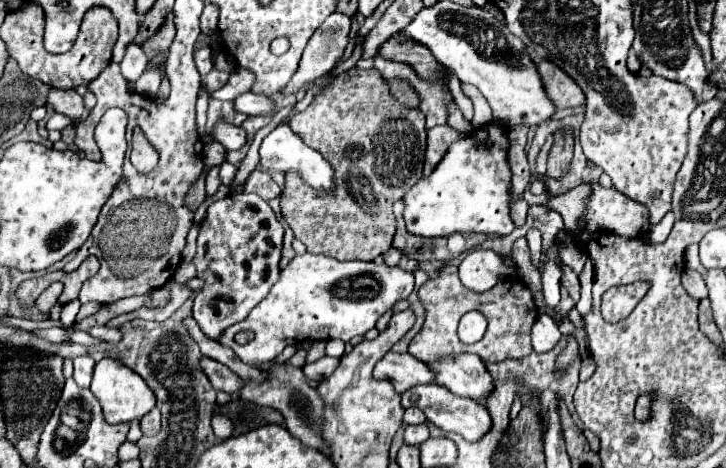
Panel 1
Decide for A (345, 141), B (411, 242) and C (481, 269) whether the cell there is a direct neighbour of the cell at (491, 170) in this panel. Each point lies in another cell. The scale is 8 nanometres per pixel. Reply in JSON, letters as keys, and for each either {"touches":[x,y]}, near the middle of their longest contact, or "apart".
{"A":{"touches":[411,186]},"B":{"touches":[441,236]},"C":"apart"}

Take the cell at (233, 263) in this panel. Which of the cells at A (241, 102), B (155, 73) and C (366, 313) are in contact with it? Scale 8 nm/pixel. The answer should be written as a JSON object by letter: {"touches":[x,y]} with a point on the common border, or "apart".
{"A":"apart","B":"apart","C":{"touches":[254,305]}}

